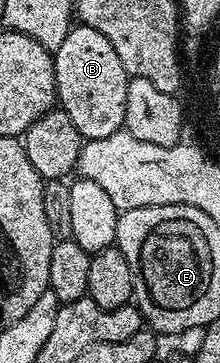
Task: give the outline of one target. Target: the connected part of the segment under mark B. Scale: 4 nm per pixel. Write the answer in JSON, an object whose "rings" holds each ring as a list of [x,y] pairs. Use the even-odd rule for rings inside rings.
{"rings":[[[82,24],[72,25],[70,32],[53,51],[55,59],[55,97],[58,105],[73,120],[77,132],[84,140],[113,136],[124,129],[125,96],[129,75],[121,64],[121,56],[113,44],[97,32]]]}

